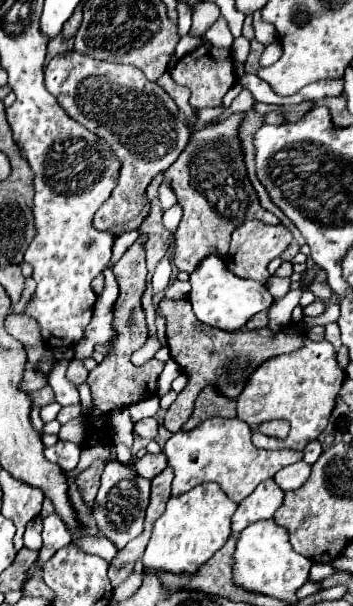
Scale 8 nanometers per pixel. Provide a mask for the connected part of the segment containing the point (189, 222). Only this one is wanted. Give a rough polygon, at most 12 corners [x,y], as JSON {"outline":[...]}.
{"outline":[[243,113],[195,129],[165,173],[183,217],[179,271],[225,257],[259,205],[235,133]]}

